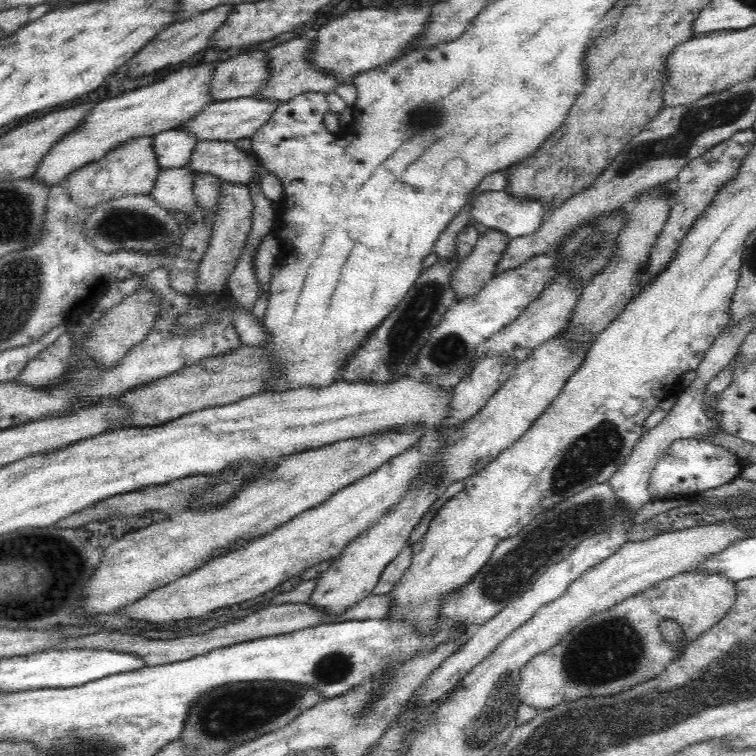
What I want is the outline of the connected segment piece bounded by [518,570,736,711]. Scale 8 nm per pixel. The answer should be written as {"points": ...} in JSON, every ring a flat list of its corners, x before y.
{"points":[[688,571,658,581,645,591,626,597,612,608,586,618,574,627,564,640,524,664,518,674,520,678,518,697,526,706,533,706,538,711,543,711,582,697,615,695,632,688,635,684,653,680,662,674,670,663,677,661,684,651,678,651,678,647,664,641,659,630,661,620,676,621,685,636,685,644,688,645,690,640,702,636,702,632,718,624,734,604,735,598,735,582,727,576,722,576,721,573]]}

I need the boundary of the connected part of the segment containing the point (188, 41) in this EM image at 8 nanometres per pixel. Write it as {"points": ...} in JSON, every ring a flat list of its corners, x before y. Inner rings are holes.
{"points":[[221,5,199,15,184,19,183,21,173,22,170,28,160,32,146,48,142,48,130,62,128,62,128,74,131,78,138,78,144,75,152,74,164,67,176,65,180,60,186,61,186,58,195,56,197,53,204,51,210,40,210,36,226,22,226,16,230,14,232,5]]}

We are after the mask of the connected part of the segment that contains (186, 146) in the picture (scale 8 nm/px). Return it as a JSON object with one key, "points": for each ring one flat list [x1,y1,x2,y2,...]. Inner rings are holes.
{"points":[[179,127,165,130,152,137,152,149,161,170,186,167,198,139]]}

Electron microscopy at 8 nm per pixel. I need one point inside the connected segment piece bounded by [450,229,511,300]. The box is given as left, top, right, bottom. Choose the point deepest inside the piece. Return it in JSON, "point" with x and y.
{"point":[471,273]}

